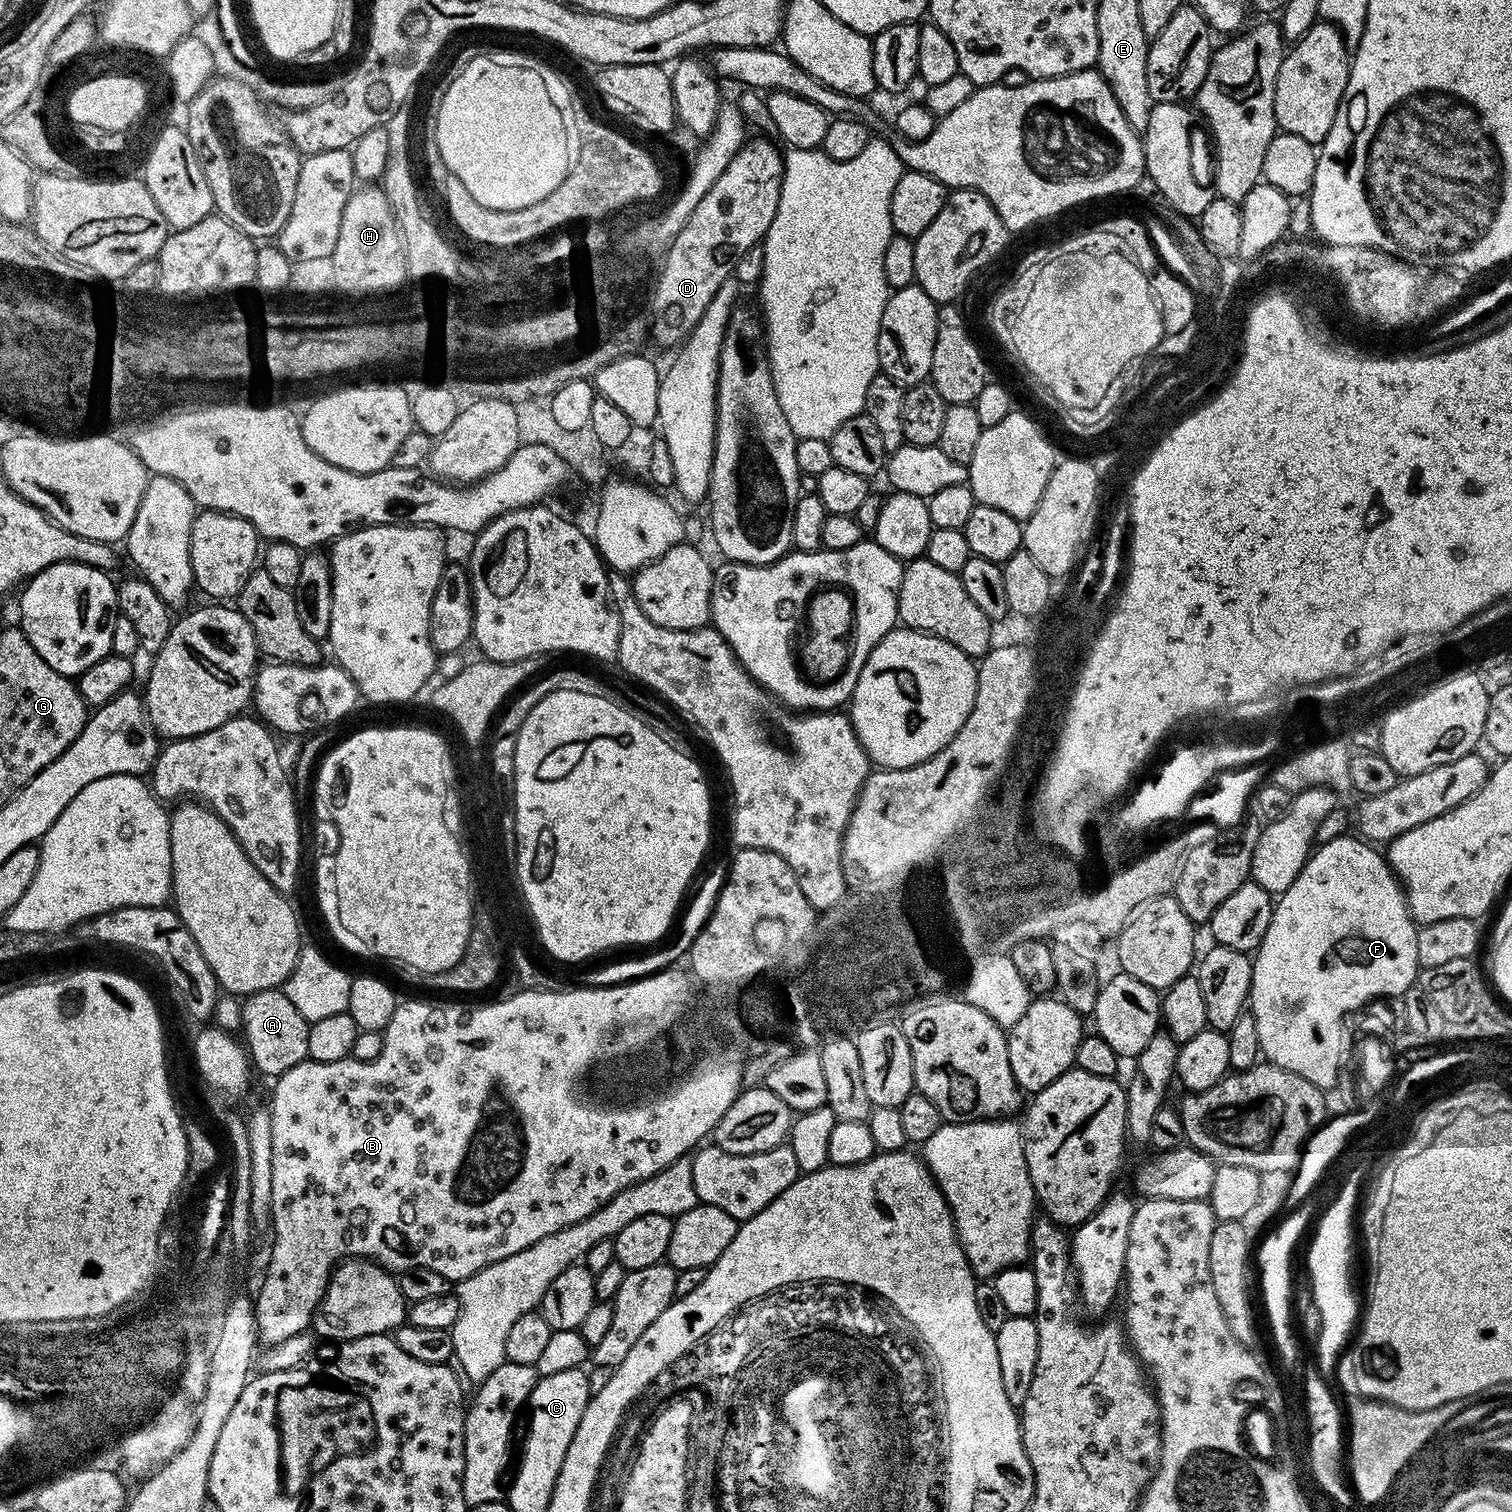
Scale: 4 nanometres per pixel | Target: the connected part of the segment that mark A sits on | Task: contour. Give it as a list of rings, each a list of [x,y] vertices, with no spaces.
[[[271,988],[256,992],[247,997],[242,1005],[242,1040],[247,1047],[252,1067],[259,1075],[261,1072],[264,1076],[275,1078],[308,1059],[306,1038],[309,1022],[290,1002],[284,990]]]

